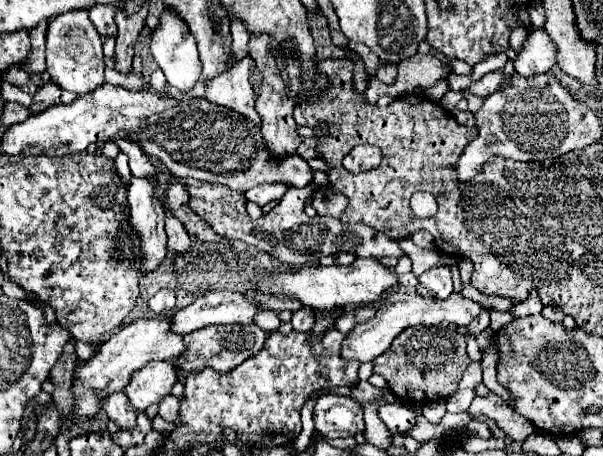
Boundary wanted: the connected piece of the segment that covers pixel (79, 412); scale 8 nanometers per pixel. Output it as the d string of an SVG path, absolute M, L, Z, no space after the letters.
M169 312L165 316L157 316L157 318L141 318L141 320L135 320L127 326L123 326L121 330L111 334L109 340L105 340L101 344L99 352L93 358L89 358L83 364L83 368L75 370L75 374L73 374L75 376L75 388L73 388L75 416L73 416L73 422L75 420L83 422L85 418L95 416L101 408L101 398L105 398L111 392L123 390L127 386L127 382L131 380L131 374L141 370L149 362L173 360L185 352L183 336L171 330L171 326L173 326L171 316L173 316L173 312Z

